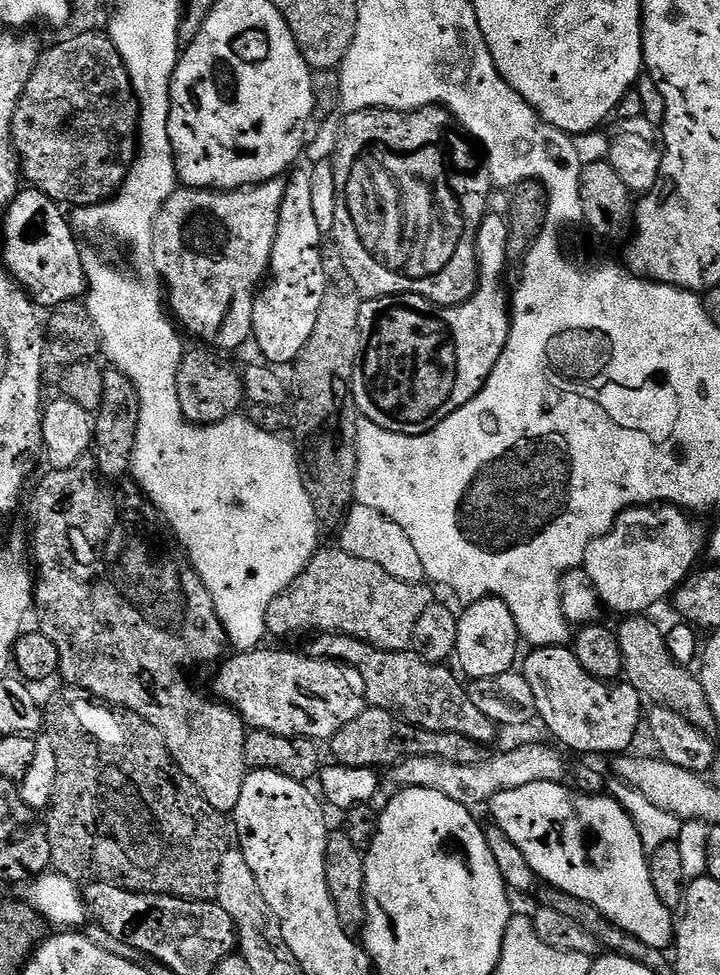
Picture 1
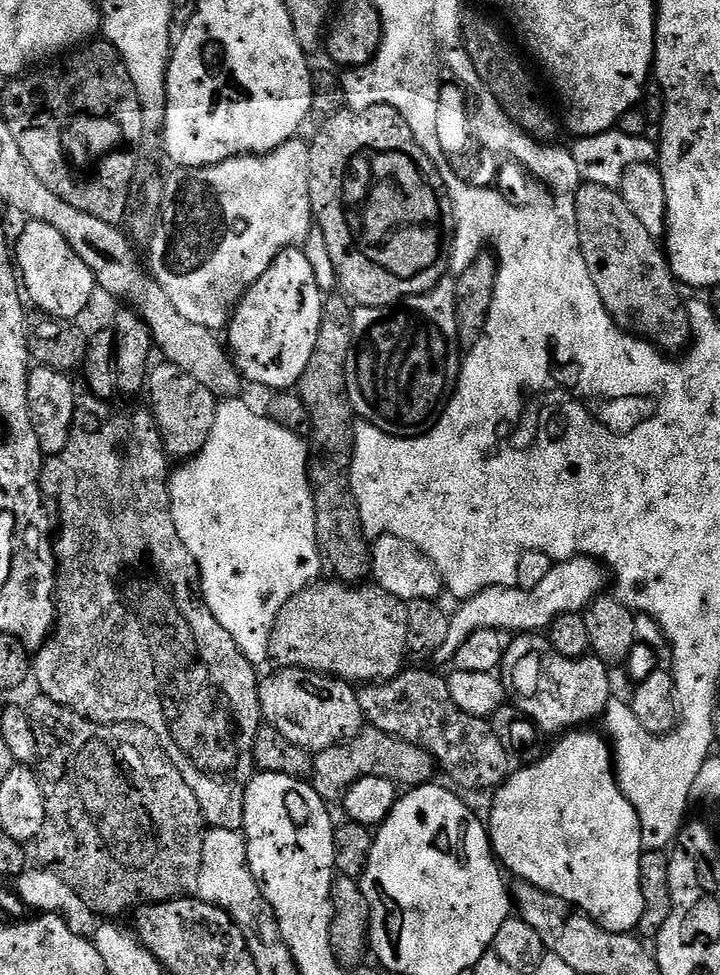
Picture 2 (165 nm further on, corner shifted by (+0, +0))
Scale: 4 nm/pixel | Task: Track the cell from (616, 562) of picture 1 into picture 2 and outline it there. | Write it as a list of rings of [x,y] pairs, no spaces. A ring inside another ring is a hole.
[[[574,556],[570,560],[553,563],[546,578],[533,589],[522,589],[517,586],[483,588],[476,596],[470,596],[463,601],[456,613],[454,611],[451,613],[446,630],[446,642],[442,642],[442,646],[434,654],[435,659],[451,661],[462,646],[462,642],[466,642],[466,638],[479,629],[495,628],[504,634],[509,634],[508,632],[512,632],[511,634],[536,634],[541,630],[546,630],[562,614],[583,613],[588,605],[605,591],[603,590],[604,572],[606,576],[606,568],[601,561],[593,560],[590,556]]]

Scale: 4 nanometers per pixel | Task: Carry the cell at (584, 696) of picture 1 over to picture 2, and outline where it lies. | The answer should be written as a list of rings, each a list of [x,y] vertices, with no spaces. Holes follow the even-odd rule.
[[[520,634],[513,640],[516,641],[513,644],[511,641],[504,650],[502,676],[506,681],[511,703],[520,708],[538,729],[563,734],[577,726],[587,725],[584,724],[587,720],[599,721],[603,717],[607,703],[614,696],[607,663],[593,654],[581,656],[578,660],[566,658],[558,654],[558,650],[554,650],[551,642],[540,634]]]

